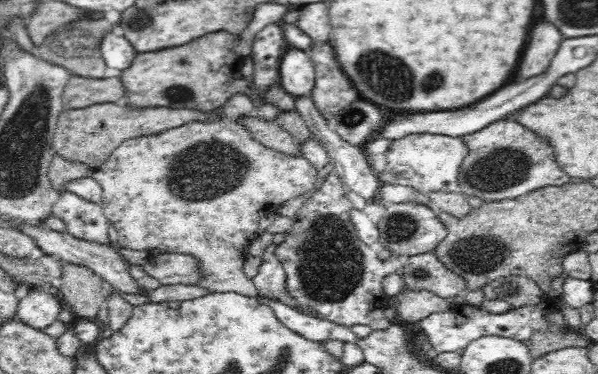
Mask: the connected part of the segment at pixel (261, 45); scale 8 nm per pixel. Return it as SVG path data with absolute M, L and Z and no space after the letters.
M266 25L253 41L252 55L255 56L256 65L252 81L258 83L258 87L268 86L270 89L270 85L279 83L279 67L287 47L281 25Z

